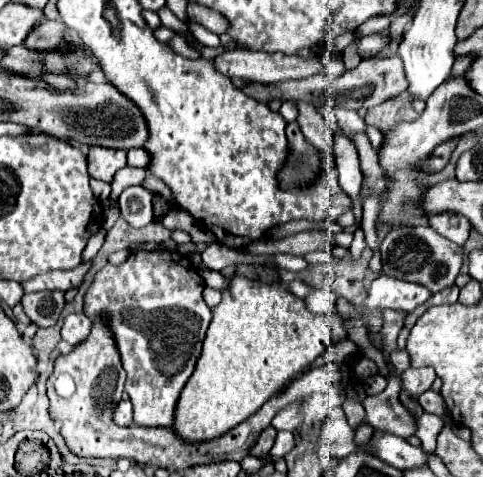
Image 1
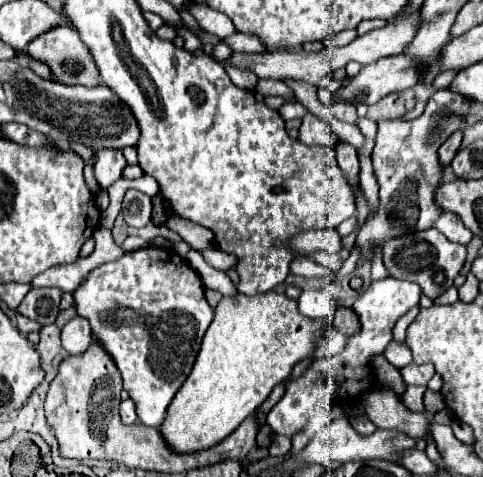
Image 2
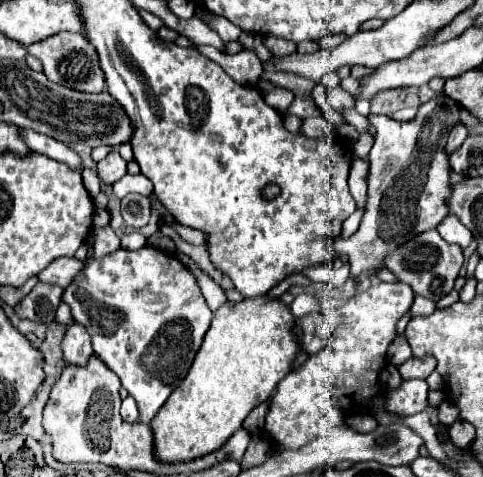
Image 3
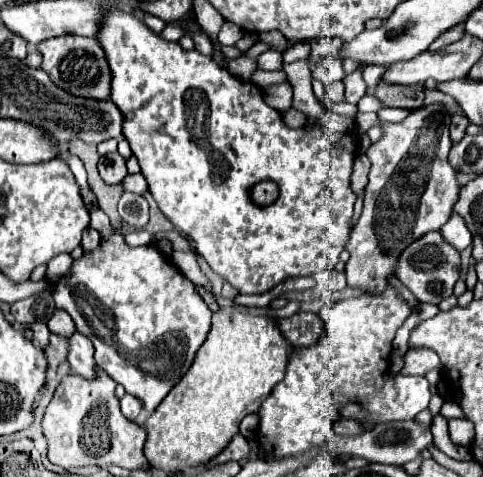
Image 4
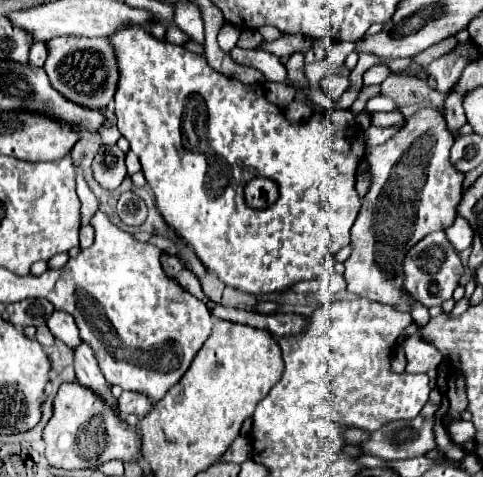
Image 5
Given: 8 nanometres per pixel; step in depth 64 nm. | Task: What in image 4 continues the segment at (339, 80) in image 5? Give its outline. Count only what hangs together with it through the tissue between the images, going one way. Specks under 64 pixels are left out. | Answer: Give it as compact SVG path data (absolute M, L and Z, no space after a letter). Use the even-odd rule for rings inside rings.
M334 82L334 84L326 86L326 94L328 94L330 102L334 102L334 104L344 102L344 84L342 82Z

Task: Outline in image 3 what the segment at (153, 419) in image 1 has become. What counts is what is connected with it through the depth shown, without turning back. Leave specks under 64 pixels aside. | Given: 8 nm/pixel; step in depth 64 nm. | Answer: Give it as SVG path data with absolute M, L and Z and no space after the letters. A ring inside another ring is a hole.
M144 246L140 250L120 248L100 260L88 260L80 276L64 290L62 300L70 304L72 318L88 328L94 354L106 360L108 368L118 374L122 386L138 402L140 422L150 424L168 396L186 378L202 338L210 328L212 310L208 308L194 274L176 254L168 254L152 246Z

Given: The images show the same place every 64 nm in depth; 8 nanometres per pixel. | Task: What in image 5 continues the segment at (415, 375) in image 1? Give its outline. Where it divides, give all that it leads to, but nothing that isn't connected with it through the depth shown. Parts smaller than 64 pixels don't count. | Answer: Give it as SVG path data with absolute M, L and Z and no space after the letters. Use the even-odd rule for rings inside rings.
M416 334L404 340L404 352L406 352L406 372L412 374L422 374L428 372L430 368L436 368L442 362L442 356L436 348L432 348L430 344L422 342Z

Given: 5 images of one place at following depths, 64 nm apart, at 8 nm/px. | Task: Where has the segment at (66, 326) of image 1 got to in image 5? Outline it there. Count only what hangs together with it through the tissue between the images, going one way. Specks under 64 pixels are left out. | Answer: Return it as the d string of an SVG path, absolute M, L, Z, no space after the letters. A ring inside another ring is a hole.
M84 340L74 348L74 370L76 370L76 378L80 384L90 386L98 394L104 394L104 400L110 400L110 404L116 406L116 400L110 394L108 382L104 380L104 376L98 368L94 352Z

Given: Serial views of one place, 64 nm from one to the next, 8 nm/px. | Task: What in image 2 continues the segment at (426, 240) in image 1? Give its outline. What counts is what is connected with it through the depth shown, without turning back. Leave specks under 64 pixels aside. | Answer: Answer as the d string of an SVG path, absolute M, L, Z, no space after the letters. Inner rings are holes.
M436 228L390 238L388 242L384 242L382 250L388 274L400 280L416 282L430 300L434 300L454 284L454 278L458 276L466 260L466 246L448 242L446 236L440 236L440 232L436 232Z

